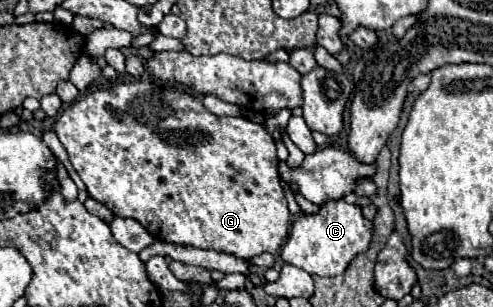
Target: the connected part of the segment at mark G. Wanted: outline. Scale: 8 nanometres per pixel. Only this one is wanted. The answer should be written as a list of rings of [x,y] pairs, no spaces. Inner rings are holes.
[[[137,80],[137,82],[129,82],[129,84],[117,84],[109,90],[97,90],[87,94],[85,98],[73,102],[71,106],[67,106],[61,116],[55,122],[55,134],[59,136],[61,144],[67,150],[69,162],[73,164],[75,172],[81,176],[81,180],[87,186],[87,192],[91,198],[95,198],[97,202],[105,204],[115,216],[123,216],[123,218],[133,218],[137,222],[141,222],[147,230],[151,230],[149,234],[153,238],[165,240],[165,242],[173,242],[173,244],[183,244],[183,246],[193,246],[193,248],[207,248],[207,250],[217,250],[217,252],[225,252],[243,260],[249,260],[257,254],[263,252],[271,252],[275,254],[287,234],[289,234],[289,222],[291,222],[291,214],[287,210],[287,200],[281,188],[281,180],[279,180],[279,158],[277,158],[277,150],[275,150],[275,140],[265,132],[265,128],[261,124],[253,124],[243,116],[215,116],[211,112],[205,110],[205,106],[201,104],[201,100],[197,100],[195,96],[187,94],[187,92],[179,92],[175,88],[161,88],[155,82],[145,82],[145,80]]]

